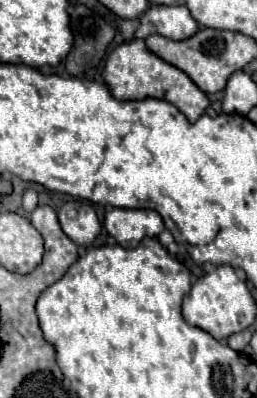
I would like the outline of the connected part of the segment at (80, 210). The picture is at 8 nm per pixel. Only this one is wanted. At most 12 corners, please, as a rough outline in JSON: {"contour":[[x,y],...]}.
{"contour":[[83,201],[65,203],[59,223],[65,235],[89,247],[101,233],[97,213]]}

